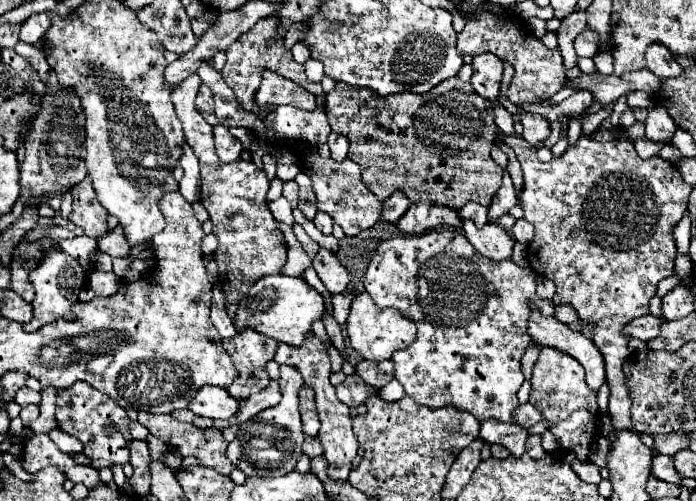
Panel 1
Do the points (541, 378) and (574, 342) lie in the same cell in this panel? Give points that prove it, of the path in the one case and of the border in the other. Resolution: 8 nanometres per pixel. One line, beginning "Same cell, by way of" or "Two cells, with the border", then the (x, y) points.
Two cells, with the border (542, 347), (551, 346), (575, 358), (584, 367), (586, 384), (592, 390), (597, 391)

